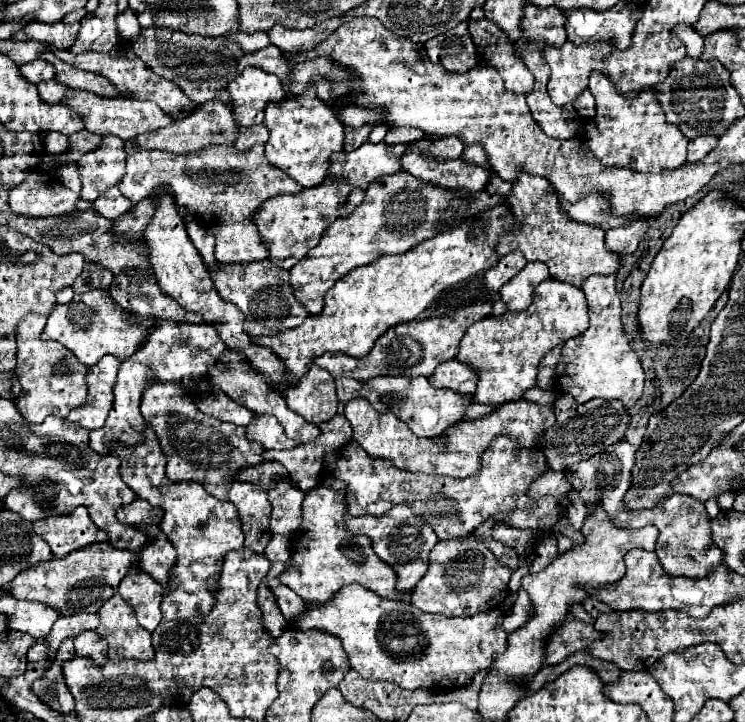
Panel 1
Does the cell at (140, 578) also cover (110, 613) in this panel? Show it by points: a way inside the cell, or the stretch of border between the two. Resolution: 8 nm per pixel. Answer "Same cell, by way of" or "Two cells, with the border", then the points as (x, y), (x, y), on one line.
Two cells, with the border (118, 592), (134, 608), (139, 624), (146, 631), (151, 632)

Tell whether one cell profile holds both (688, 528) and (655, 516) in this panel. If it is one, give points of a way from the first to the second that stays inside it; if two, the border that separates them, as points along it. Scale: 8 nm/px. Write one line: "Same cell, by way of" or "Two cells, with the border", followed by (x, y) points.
Same cell, by way of (673, 514)

